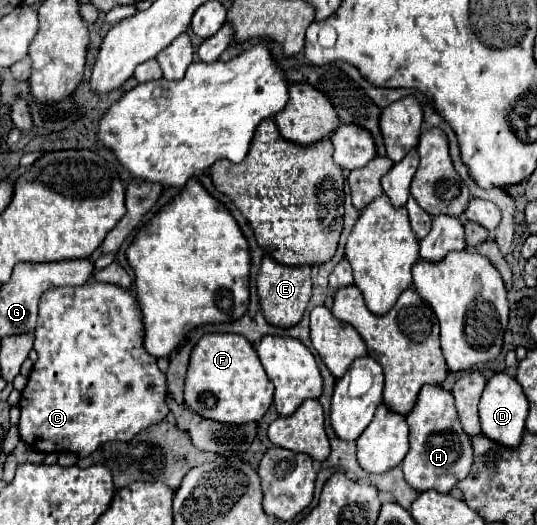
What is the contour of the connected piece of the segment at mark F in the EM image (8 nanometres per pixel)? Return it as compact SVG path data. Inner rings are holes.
M205 334L191 352L185 376L185 406L223 424L249 424L263 418L273 402L273 384L267 378L255 348L241 334Z

